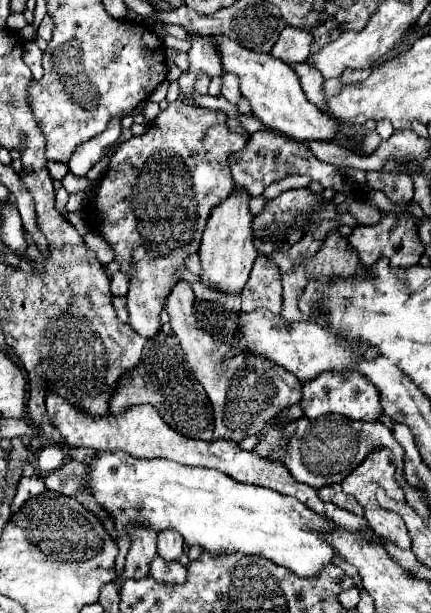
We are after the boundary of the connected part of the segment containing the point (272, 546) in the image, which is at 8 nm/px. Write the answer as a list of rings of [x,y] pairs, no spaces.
[[[122,450],[98,452],[86,466],[86,492],[110,514],[118,530],[117,574],[123,572],[132,532],[138,526],[154,532],[178,530],[188,548],[200,546],[216,556],[232,552],[262,556],[300,578],[314,578],[326,566],[334,564],[338,556],[324,540],[326,534],[336,530],[334,522],[312,512],[292,496],[236,482],[220,474],[220,470],[180,466],[168,460],[140,460]]]

